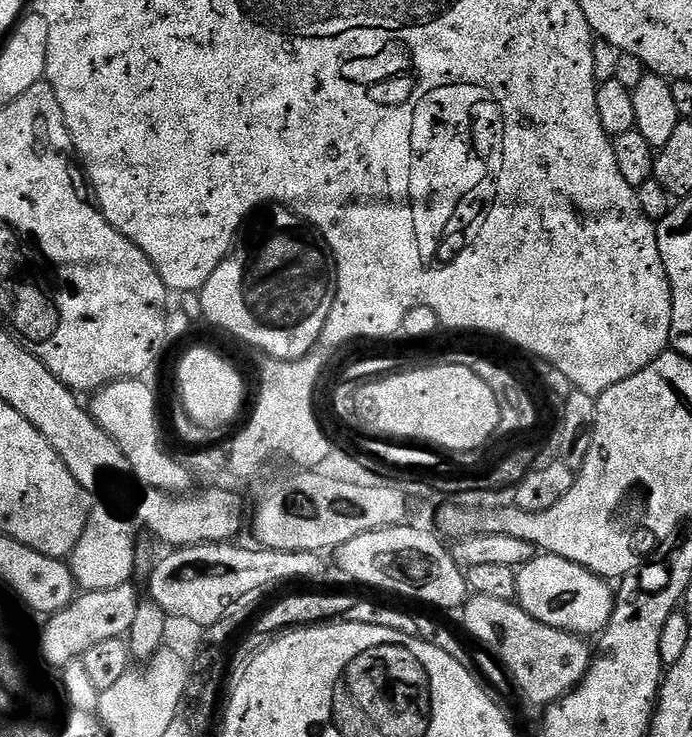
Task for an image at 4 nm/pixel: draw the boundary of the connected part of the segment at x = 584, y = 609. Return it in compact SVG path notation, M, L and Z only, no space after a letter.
M537 554L516 573L518 590L516 600L538 622L576 636L596 638L607 629L616 597L609 581L595 576L590 570L547 554Z

